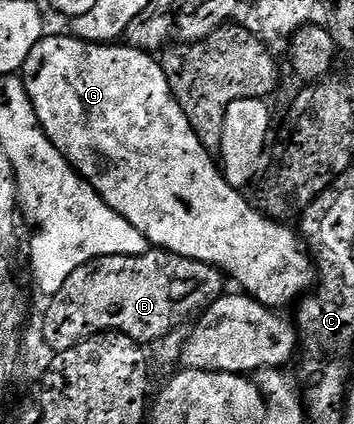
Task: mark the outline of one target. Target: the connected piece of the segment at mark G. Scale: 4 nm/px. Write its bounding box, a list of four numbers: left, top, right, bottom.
[23,35,318,311]

